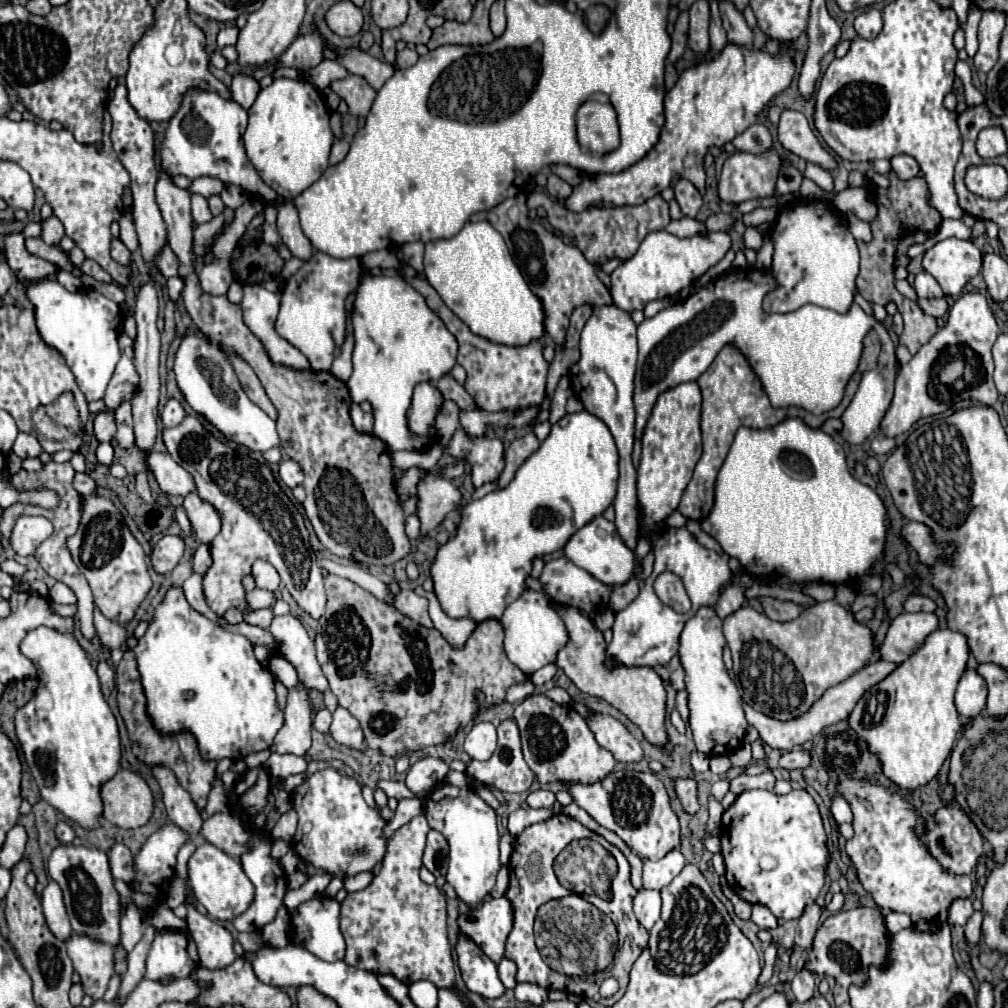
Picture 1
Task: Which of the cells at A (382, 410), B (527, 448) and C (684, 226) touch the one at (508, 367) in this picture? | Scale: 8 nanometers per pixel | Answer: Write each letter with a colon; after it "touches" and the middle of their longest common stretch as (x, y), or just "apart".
A: touches (436, 315)
B: apart
C: apart

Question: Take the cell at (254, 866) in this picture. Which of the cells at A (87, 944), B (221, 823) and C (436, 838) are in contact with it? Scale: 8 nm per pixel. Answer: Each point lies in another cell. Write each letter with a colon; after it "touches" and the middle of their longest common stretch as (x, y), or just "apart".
A: apart
B: touches (246, 844)
C: apart

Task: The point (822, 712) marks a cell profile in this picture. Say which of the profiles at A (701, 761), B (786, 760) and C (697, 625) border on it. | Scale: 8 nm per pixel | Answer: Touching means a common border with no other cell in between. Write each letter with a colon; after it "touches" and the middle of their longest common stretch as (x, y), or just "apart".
A: apart
B: touches (790, 750)
C: touches (744, 714)

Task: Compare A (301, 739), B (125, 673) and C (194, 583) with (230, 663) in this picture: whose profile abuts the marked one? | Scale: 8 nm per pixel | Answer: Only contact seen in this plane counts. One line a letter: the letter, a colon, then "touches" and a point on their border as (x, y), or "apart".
A: touches (280, 728)
B: touches (152, 722)
C: touches (195, 608)

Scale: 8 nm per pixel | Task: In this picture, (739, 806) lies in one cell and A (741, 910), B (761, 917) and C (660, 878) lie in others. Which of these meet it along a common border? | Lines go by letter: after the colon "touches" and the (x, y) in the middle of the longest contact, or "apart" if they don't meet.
A: touches (738, 895)
B: touches (768, 909)
C: apart

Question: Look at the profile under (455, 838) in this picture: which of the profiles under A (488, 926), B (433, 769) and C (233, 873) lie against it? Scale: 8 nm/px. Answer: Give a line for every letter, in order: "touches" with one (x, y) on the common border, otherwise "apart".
A: touches (480, 902)
B: touches (434, 788)
C: apart

